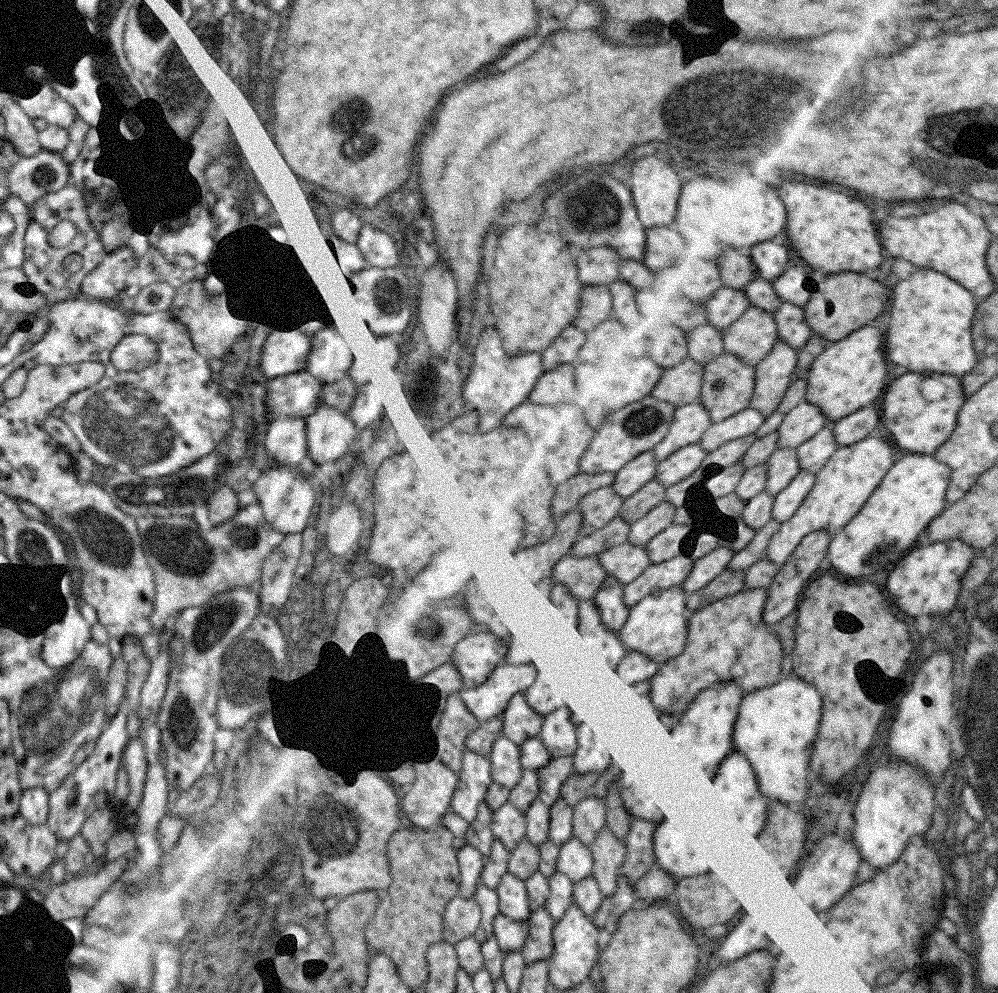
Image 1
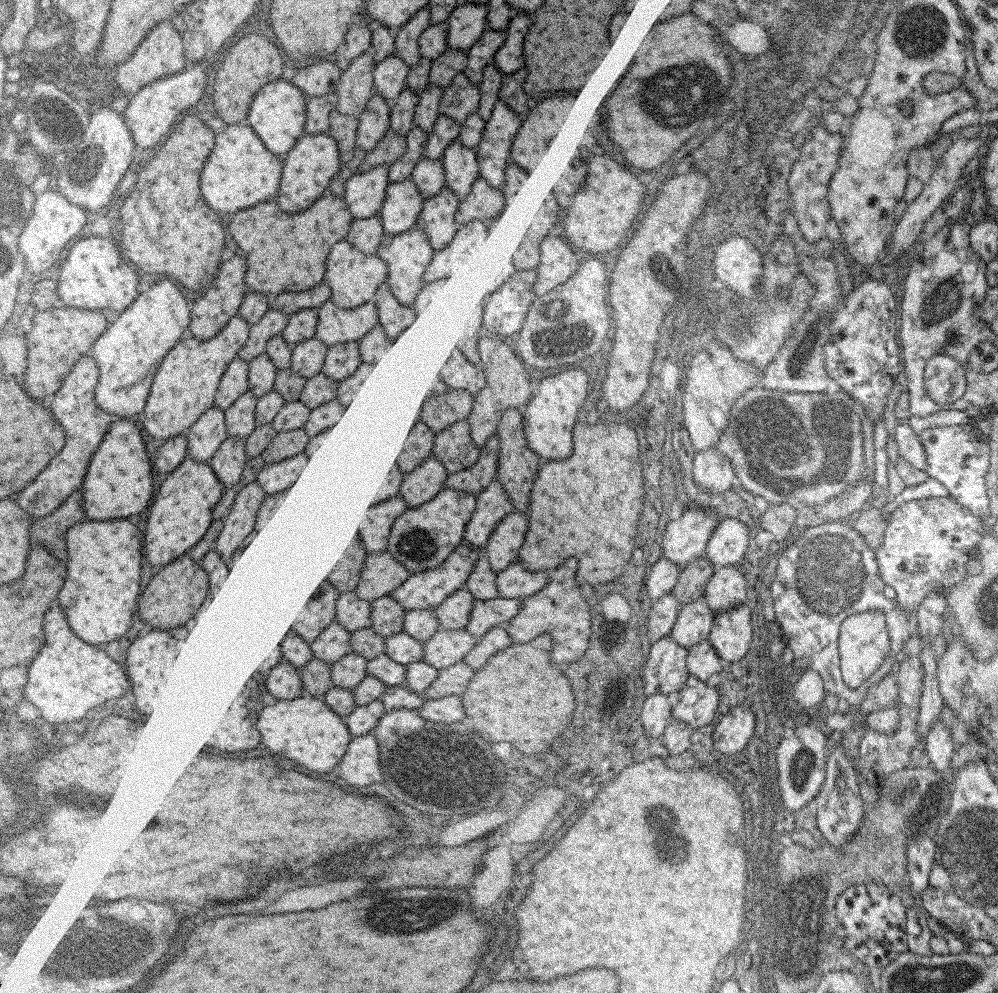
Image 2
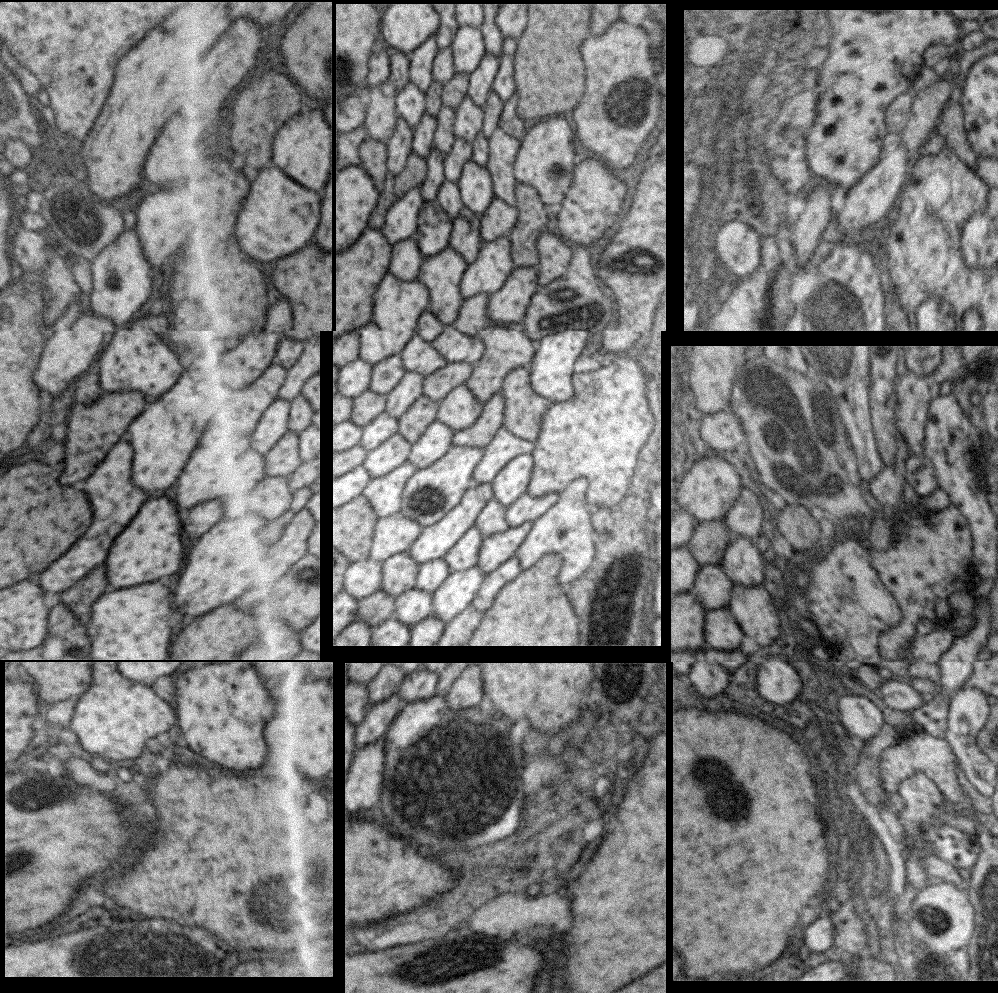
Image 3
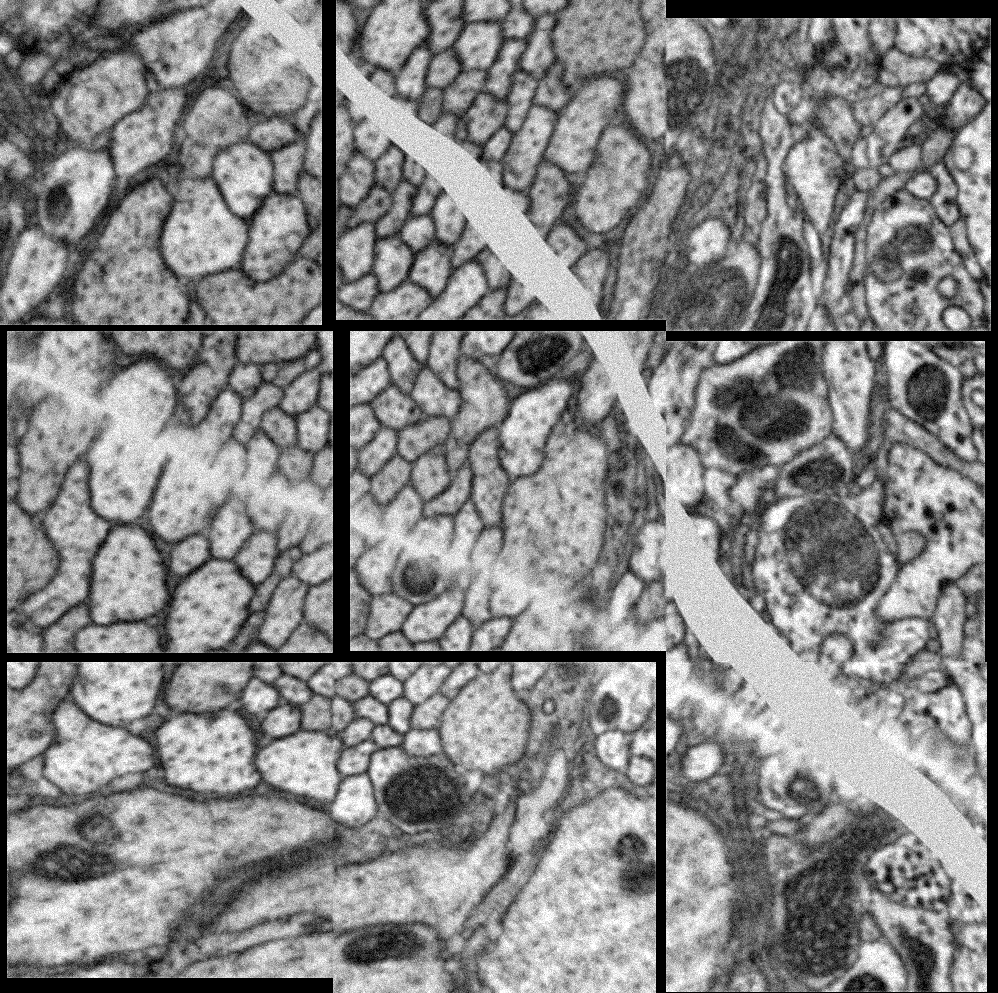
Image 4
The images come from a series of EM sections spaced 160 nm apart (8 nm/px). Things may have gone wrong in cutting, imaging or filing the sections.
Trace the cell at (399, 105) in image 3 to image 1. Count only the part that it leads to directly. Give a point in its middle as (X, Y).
(575, 859)

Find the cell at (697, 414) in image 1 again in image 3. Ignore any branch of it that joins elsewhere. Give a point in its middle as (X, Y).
(385, 490)

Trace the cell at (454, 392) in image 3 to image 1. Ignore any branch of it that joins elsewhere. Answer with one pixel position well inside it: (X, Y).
(600, 505)

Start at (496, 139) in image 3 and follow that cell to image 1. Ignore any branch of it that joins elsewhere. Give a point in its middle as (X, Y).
(472, 781)

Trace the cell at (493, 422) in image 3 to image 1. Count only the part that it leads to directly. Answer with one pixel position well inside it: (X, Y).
(567, 496)

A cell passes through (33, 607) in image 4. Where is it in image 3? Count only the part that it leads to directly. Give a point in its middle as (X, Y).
(118, 502)

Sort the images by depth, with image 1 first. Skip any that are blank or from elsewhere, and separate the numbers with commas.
1, 4, 2, 3

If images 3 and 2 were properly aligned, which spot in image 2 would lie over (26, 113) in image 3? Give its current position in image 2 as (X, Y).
(22, 19)

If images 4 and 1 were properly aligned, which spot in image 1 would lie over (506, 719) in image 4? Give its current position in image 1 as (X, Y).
(492, 300)

